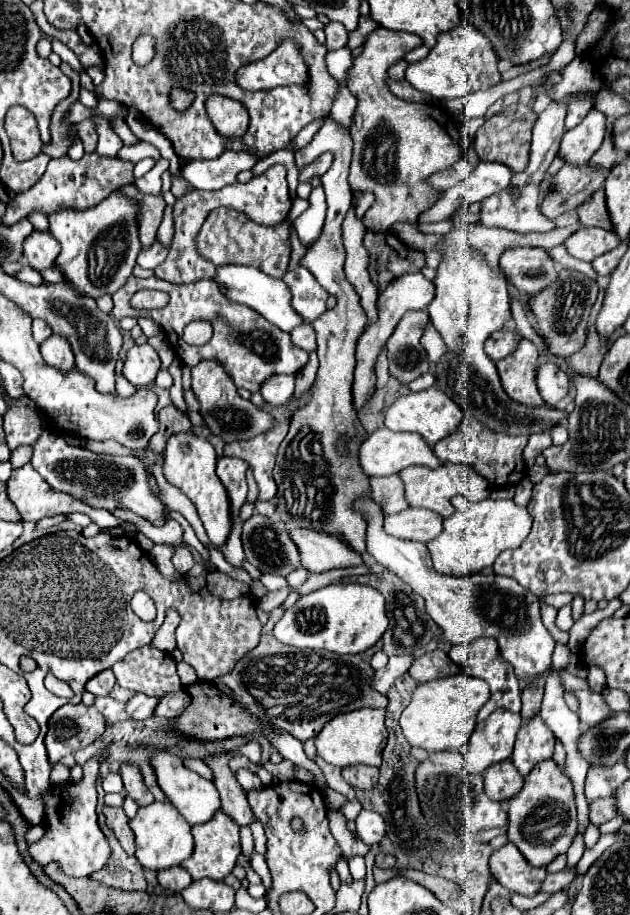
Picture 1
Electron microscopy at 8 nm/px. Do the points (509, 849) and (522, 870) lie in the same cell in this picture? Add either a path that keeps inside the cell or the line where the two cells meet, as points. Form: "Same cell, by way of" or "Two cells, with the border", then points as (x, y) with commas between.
Same cell, by way of (509, 862)

